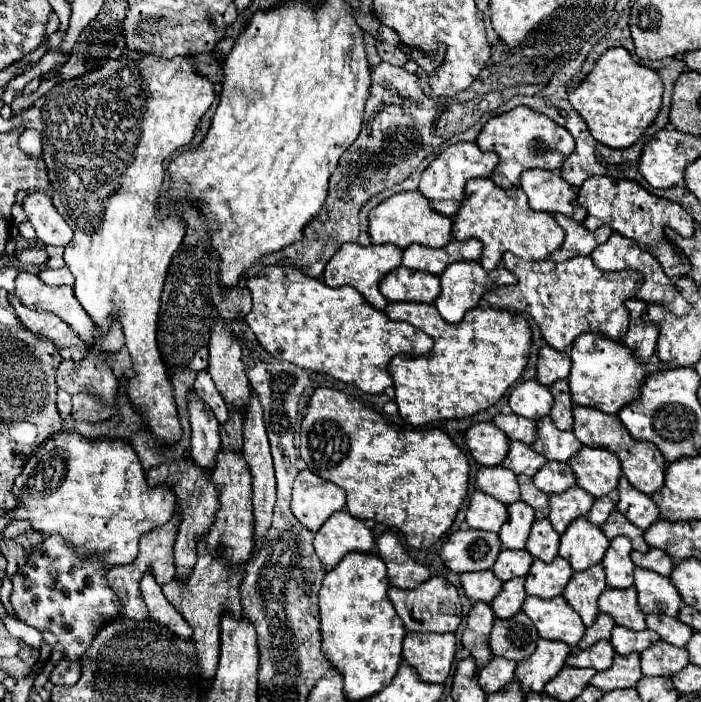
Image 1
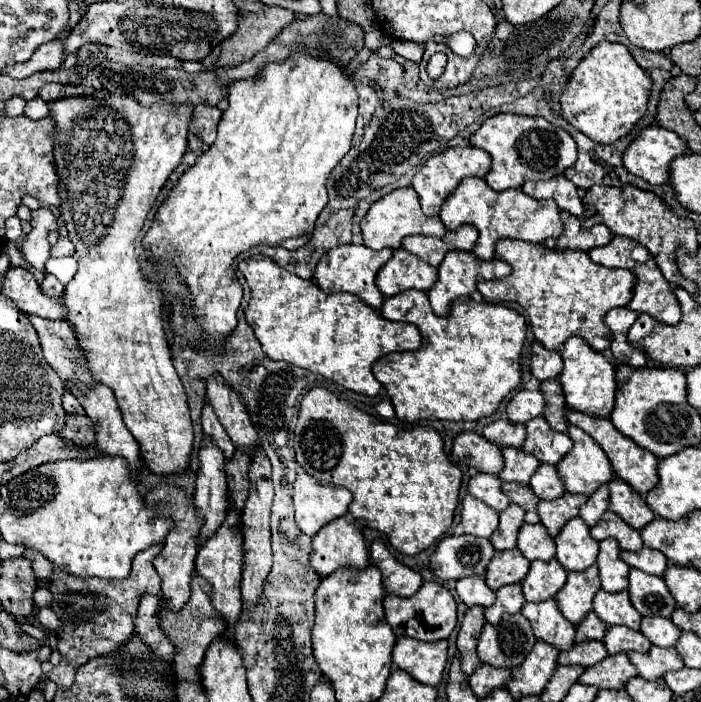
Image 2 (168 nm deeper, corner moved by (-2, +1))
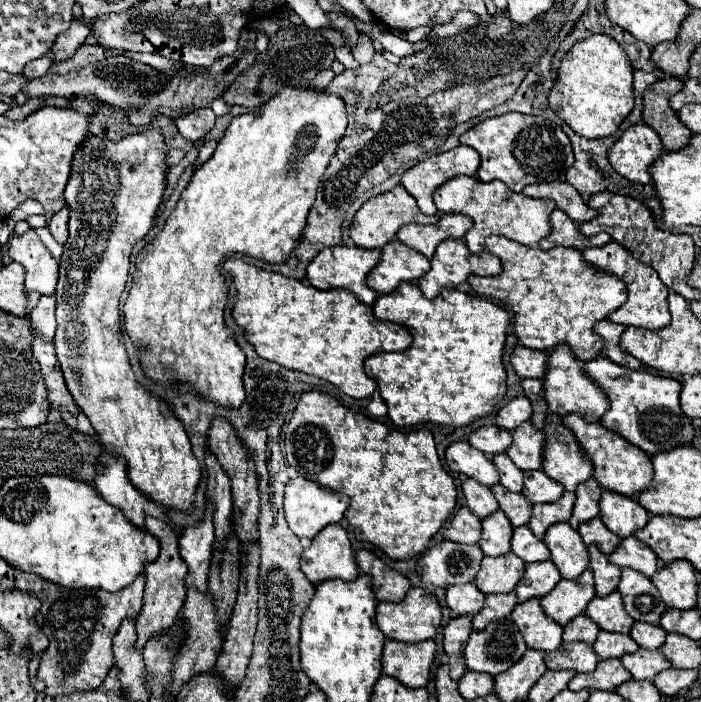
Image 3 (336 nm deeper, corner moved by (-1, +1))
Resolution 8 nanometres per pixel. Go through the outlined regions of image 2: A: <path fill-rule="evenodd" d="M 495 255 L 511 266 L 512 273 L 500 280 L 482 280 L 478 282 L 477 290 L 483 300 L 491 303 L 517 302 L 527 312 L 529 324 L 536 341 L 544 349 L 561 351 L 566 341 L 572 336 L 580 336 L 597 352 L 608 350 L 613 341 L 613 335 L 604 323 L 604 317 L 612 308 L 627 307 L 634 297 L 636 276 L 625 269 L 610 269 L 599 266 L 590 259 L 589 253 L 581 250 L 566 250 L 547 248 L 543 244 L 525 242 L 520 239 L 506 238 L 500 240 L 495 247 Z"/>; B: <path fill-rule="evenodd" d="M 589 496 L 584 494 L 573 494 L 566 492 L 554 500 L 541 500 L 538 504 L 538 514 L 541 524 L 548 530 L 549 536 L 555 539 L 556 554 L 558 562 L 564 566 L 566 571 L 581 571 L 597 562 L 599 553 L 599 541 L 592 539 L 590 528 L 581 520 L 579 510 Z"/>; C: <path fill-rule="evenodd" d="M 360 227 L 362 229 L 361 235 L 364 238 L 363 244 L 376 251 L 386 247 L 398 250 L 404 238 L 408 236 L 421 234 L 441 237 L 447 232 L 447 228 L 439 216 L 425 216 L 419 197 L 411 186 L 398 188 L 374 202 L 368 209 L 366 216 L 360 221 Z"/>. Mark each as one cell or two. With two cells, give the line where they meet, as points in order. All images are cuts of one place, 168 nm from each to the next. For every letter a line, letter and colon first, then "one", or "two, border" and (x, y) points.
A: one
B: two, border (578, 515), (576, 514), (572, 517), (559, 530), (555, 539)
C: one

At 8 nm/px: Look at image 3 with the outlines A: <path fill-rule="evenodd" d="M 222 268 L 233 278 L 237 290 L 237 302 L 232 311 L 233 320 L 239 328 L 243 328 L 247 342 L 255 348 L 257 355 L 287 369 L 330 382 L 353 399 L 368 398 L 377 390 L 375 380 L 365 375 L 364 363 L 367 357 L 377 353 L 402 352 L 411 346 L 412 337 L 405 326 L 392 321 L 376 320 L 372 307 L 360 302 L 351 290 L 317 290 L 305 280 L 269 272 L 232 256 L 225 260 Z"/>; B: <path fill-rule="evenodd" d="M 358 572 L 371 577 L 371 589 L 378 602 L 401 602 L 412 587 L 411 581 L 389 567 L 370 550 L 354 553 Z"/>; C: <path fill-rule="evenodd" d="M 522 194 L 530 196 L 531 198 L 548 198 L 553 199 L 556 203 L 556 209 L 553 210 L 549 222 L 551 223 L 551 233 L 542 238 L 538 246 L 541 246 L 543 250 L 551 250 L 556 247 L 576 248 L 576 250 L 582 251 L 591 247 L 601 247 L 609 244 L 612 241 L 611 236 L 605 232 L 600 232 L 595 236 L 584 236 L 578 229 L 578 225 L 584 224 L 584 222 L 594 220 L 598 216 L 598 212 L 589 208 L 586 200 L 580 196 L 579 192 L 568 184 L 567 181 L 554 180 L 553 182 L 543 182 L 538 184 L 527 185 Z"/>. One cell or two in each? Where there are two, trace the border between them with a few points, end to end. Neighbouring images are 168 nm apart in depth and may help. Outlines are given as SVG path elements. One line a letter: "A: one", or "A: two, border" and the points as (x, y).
A: one
B: one
C: two, border (556, 209), (561, 209), (578, 224)

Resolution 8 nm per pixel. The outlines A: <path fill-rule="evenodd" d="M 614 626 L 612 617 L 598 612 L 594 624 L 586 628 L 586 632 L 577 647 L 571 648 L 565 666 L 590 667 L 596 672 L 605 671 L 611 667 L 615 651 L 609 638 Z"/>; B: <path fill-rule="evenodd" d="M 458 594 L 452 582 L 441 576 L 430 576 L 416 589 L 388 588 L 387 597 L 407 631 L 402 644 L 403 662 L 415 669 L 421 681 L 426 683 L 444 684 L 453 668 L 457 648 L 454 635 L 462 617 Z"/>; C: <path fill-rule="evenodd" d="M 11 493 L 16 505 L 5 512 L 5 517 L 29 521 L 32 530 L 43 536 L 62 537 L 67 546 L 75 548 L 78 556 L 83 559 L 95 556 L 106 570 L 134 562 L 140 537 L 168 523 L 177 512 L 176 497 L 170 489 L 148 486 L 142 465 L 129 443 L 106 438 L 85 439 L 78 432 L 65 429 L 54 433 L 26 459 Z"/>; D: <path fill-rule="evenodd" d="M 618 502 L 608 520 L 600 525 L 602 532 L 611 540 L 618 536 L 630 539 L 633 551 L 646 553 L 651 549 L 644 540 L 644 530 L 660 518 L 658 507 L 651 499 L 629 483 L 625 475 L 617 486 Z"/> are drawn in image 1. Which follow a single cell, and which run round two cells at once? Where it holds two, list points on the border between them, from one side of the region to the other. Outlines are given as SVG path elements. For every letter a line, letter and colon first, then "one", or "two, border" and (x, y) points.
A: two, border (608, 640), (598, 640), (587, 648), (577, 646)
B: two, border (407, 632), (431, 633), (454, 633)
C: one
D: two, border (615, 510), (617, 509), (633, 524), (643, 530)

